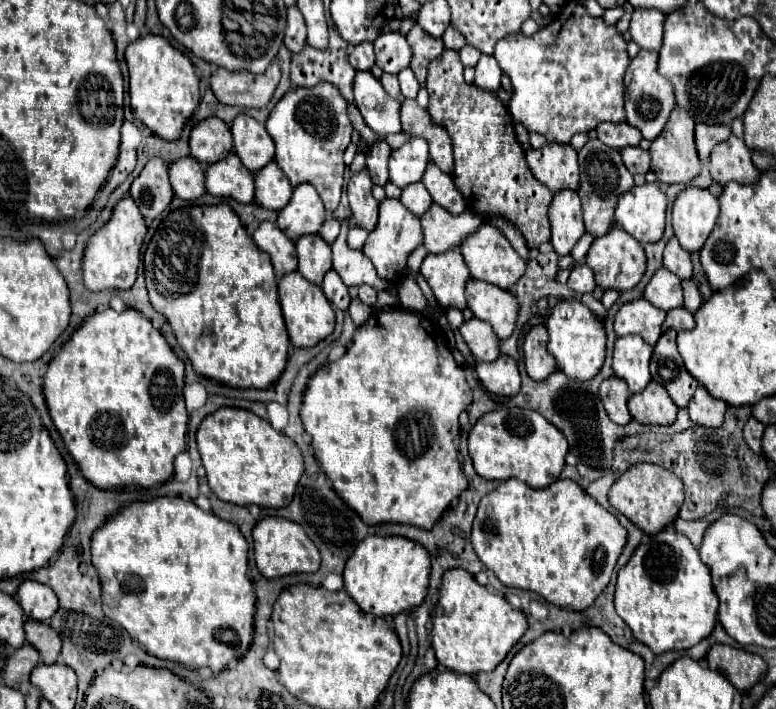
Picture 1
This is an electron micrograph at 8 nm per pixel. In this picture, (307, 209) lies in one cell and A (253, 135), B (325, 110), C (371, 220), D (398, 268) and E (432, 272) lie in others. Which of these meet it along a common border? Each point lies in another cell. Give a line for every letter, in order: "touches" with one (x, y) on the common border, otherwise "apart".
A: apart
B: touches (317, 193)
C: apart
D: apart
E: apart

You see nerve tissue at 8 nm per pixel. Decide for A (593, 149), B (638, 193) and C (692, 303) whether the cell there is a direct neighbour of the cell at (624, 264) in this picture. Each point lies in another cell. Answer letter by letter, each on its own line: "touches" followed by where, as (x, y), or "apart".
A: touches (605, 234)
B: touches (628, 233)
C: apart

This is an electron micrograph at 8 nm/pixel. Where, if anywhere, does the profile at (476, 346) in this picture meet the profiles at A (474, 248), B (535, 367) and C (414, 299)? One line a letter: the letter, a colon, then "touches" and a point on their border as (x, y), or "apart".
A: apart
B: apart
C: apart

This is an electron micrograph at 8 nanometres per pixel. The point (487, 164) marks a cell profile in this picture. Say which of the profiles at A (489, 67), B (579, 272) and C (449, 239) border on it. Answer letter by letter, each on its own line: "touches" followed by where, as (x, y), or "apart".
A: touches (485, 89)
B: apart
C: touches (476, 212)

